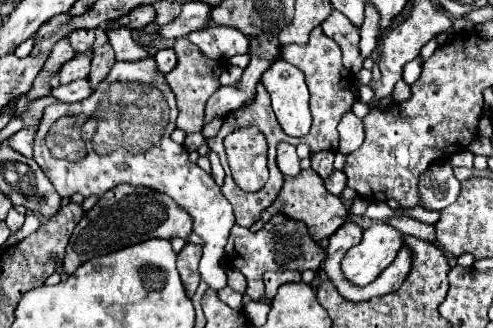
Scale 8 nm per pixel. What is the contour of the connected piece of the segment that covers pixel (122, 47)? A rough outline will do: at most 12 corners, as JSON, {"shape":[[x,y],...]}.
{"shape":[[124,27],[112,29],[108,39],[116,61],[138,61],[148,51]]}

